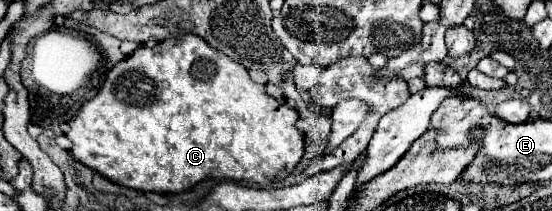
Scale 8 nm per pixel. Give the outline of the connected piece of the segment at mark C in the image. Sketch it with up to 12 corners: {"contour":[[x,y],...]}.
{"contour":[[185,34],[115,64],[73,158],[133,190],[269,186],[297,110]]}

